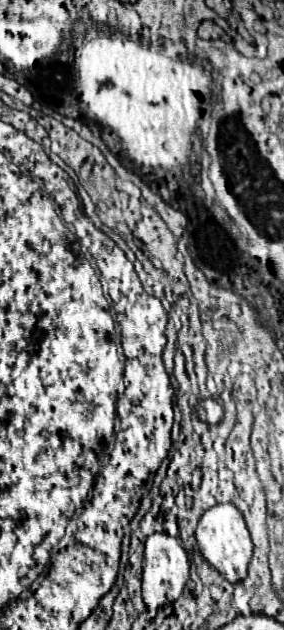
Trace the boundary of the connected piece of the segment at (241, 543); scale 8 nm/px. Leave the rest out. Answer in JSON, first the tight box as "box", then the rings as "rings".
{"box":[195,503,253,583],"rings":[[[219,503],[203,513],[199,519],[199,525],[195,529],[197,545],[201,555],[209,561],[211,567],[215,567],[227,581],[237,583],[247,577],[247,565],[253,555],[253,541],[249,535],[249,529],[245,525],[243,513],[233,503]]]}

